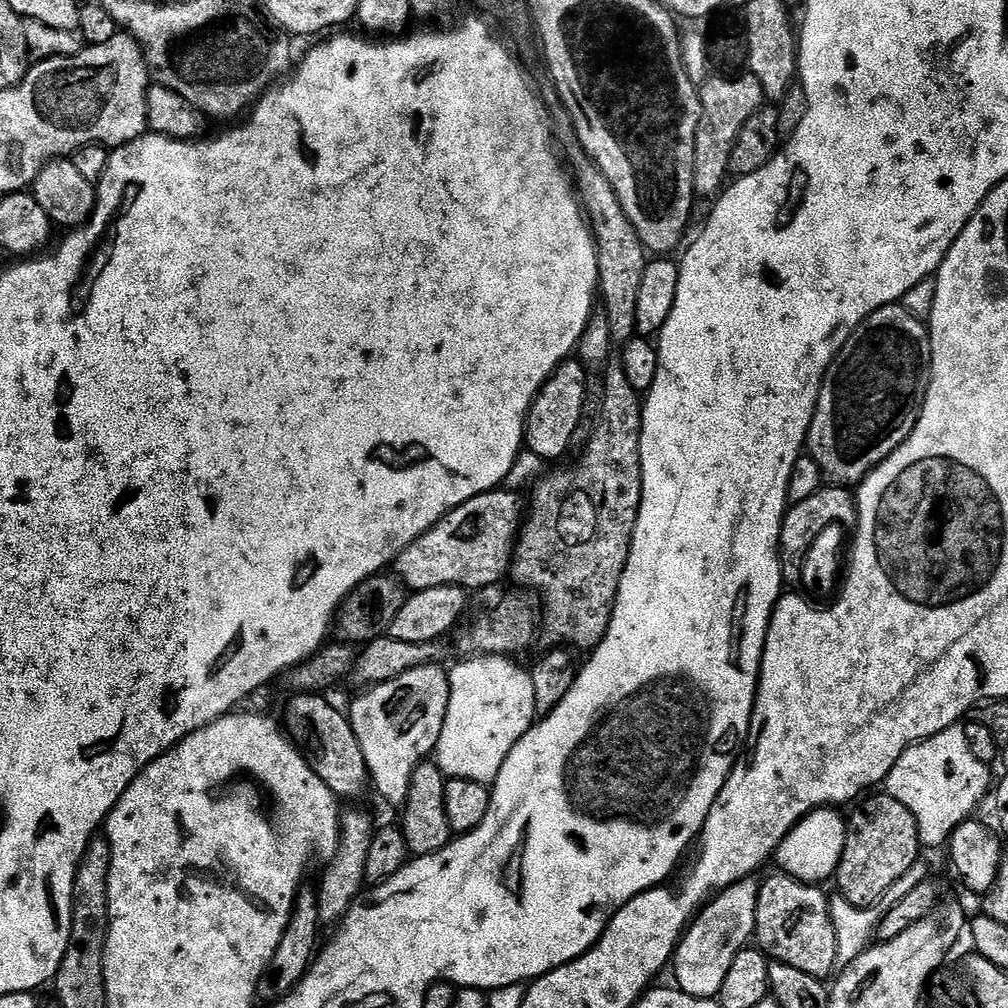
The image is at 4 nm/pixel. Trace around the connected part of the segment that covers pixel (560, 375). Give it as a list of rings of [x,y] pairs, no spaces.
[[[569,358],[557,366],[554,374],[542,386],[528,411],[528,423],[524,425],[526,448],[541,457],[544,462],[564,456],[572,448],[571,438],[578,428],[582,415],[583,398],[590,388],[584,385],[586,373],[579,359]]]

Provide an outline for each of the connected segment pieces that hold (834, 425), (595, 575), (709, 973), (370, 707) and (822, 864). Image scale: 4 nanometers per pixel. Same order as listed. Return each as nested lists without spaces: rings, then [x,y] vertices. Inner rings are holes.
[[[899,303],[888,304],[870,314],[854,334],[850,334],[824,376],[806,441],[807,455],[818,462],[821,473],[832,479],[829,481],[840,486],[859,485],[887,456],[894,454],[906,438],[910,438],[924,405],[929,367],[930,349],[925,321],[911,316]]]
[[[620,362],[609,363],[608,367],[602,373],[604,379],[604,389],[602,395],[601,416],[593,430],[593,436],[590,438],[587,447],[583,449],[581,458],[577,464],[572,464],[569,468],[556,468],[553,472],[545,471],[543,475],[535,481],[532,492],[532,505],[527,505],[526,515],[523,517],[519,533],[516,537],[516,551],[512,554],[512,566],[510,569],[510,580],[516,584],[521,584],[524,588],[537,588],[540,591],[539,603],[542,605],[542,636],[545,636],[552,646],[567,646],[569,649],[585,648],[591,650],[600,645],[600,639],[606,634],[610,626],[612,611],[616,605],[616,595],[620,589],[620,579],[624,573],[624,567],[628,561],[628,555],[632,549],[632,535],[634,526],[638,518],[640,509],[640,499],[642,498],[642,478],[640,477],[640,413],[642,411],[642,396],[630,386],[630,378],[626,378],[624,365]]]
[[[752,878],[740,880],[737,884],[731,884],[729,888],[717,891],[689,923],[674,953],[674,968],[676,964],[674,984],[680,991],[699,1000],[719,997],[722,982],[726,979],[726,973],[730,971],[730,962],[734,962],[734,954],[738,954],[741,948],[749,947],[756,931],[756,896],[760,893],[760,884],[754,881]]]
[[[423,664],[420,667],[415,667],[411,675],[418,678],[419,676],[432,676],[432,680],[412,680],[416,678],[401,678],[398,680],[387,680],[381,684],[373,684],[367,690],[361,691],[364,692],[356,701],[352,704],[352,709],[347,709],[346,715],[349,720],[352,721],[352,729],[354,734],[358,738],[358,746],[362,746],[362,754],[366,758],[366,766],[368,767],[368,774],[370,777],[371,787],[376,788],[376,792],[385,800],[388,804],[393,804],[396,807],[396,810],[403,809],[406,798],[408,797],[408,787],[410,786],[410,778],[414,774],[414,770],[418,765],[425,763],[435,753],[436,743],[438,738],[442,734],[442,726],[446,722],[446,710],[448,709],[448,703],[450,702],[450,682],[448,681],[448,672],[440,664]]]
[[[835,807],[816,808],[806,814],[788,831],[788,836],[777,846],[774,853],[774,864],[786,876],[792,876],[803,884],[823,885],[823,880],[831,881],[840,865],[842,850],[846,842],[848,829],[845,817],[839,816]]]

